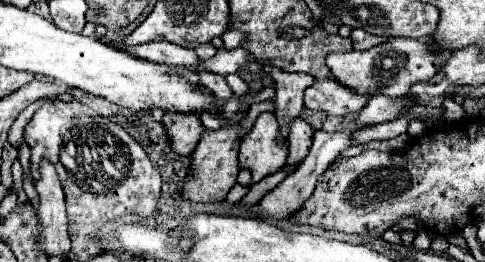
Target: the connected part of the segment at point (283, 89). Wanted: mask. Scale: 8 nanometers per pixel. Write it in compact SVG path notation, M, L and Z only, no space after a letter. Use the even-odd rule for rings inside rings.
M269 66L269 68L263 68L275 82L275 88L277 88L277 96L275 96L275 116L279 120L279 126L281 126L281 132L283 132L283 138L287 138L287 126L289 126L289 120L299 116L301 108L303 108L303 92L305 88L309 88L315 78L309 76L309 74L303 74L303 72L285 72L277 66Z

